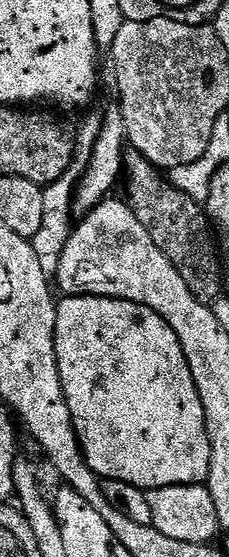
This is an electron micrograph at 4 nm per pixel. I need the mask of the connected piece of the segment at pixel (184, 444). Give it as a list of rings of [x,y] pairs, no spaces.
[[[69,296],[58,301],[57,330],[55,345],[59,355],[59,373],[63,379],[63,389],[71,407],[71,417],[75,419],[75,429],[81,438],[83,456],[95,475],[104,481],[132,484],[135,488],[154,490],[181,486],[182,484],[206,485],[207,476],[211,473],[211,436],[207,433],[207,411],[193,376],[191,361],[187,359],[187,351],[169,322],[161,314],[157,314],[149,306],[114,300],[108,296]]]

